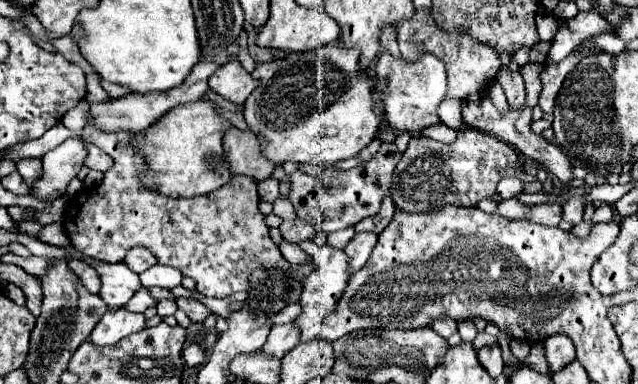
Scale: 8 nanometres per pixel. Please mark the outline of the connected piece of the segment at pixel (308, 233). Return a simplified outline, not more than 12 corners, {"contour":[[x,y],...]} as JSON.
{"contour":[[303,218],[283,222],[281,236],[289,242],[311,240],[315,230]]}

